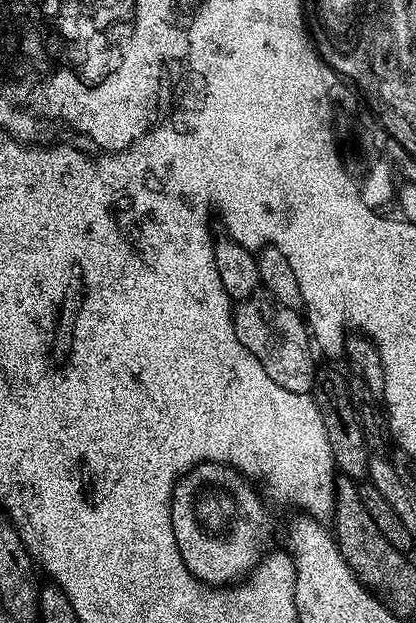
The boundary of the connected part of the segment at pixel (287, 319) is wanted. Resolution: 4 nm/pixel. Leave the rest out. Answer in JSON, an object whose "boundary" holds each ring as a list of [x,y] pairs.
{"boundary":[[[258,293],[240,300],[231,314],[235,337],[239,337],[239,341],[243,341],[245,348],[257,358],[259,365],[267,369],[267,377],[271,377],[275,385],[300,395],[308,395],[314,390],[319,368],[313,364],[311,331],[306,320],[294,308],[283,306],[268,294]]]}

